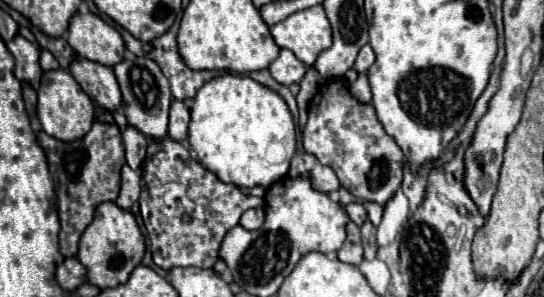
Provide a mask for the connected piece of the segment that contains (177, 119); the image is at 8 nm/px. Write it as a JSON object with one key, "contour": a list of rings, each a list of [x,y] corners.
{"contour":[[[173,100],[169,112],[169,138],[183,142],[187,138],[187,126],[189,126],[189,110],[183,108],[183,102]]]}

